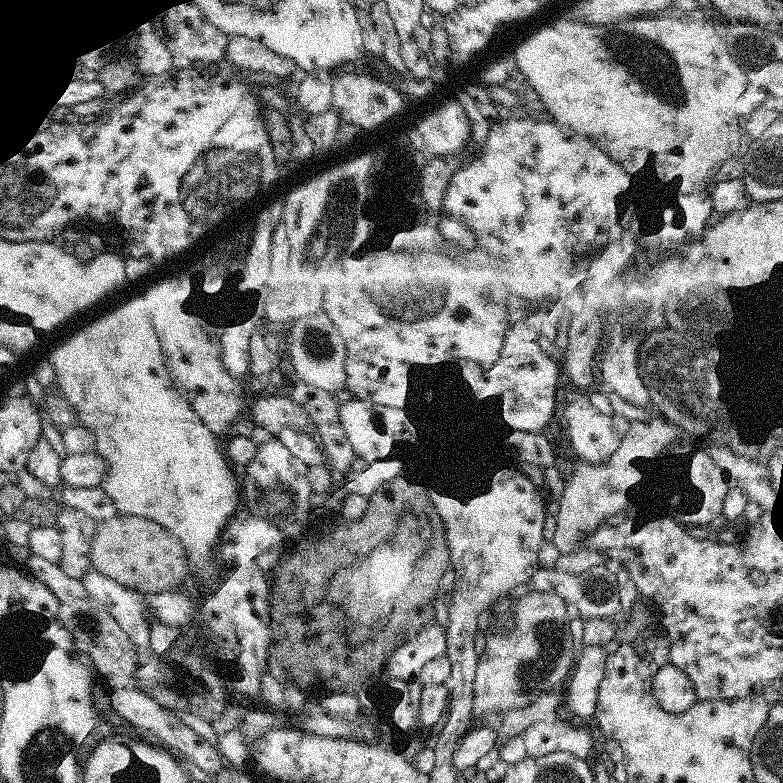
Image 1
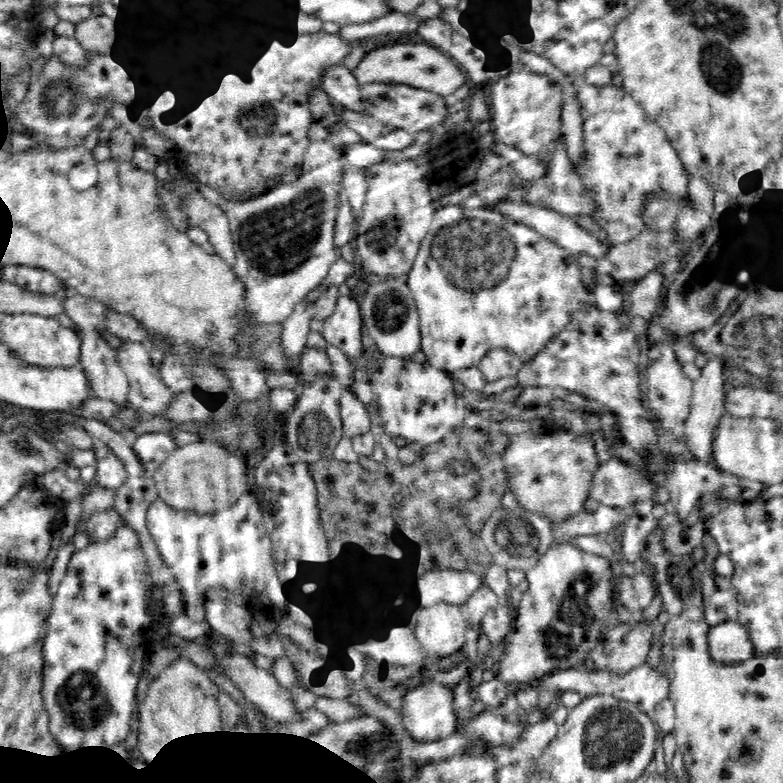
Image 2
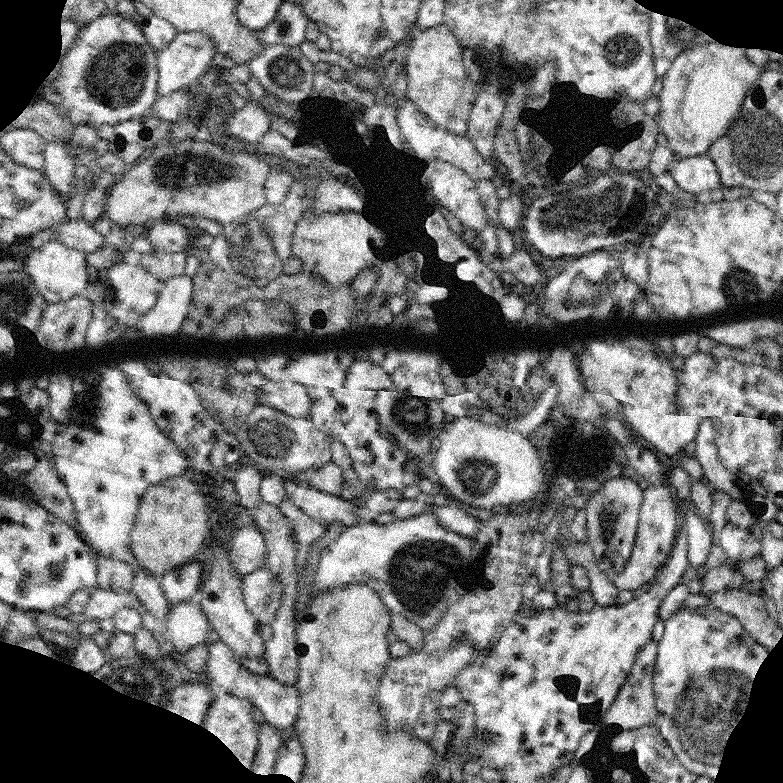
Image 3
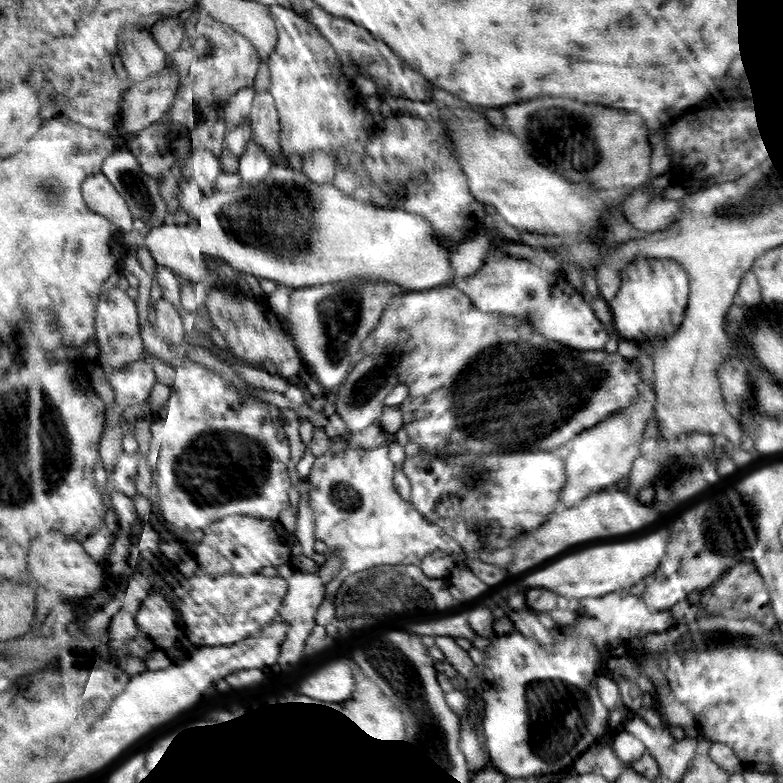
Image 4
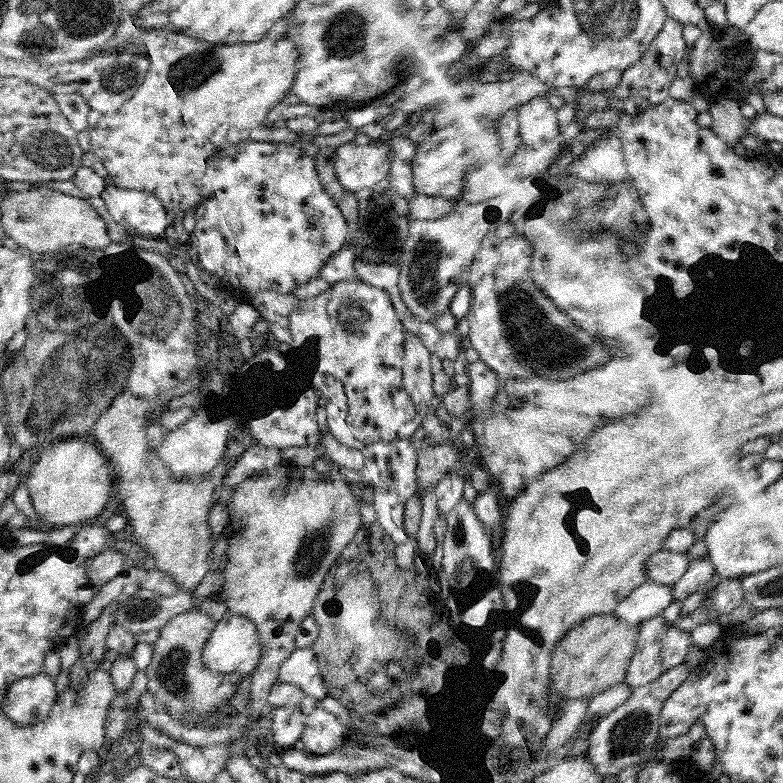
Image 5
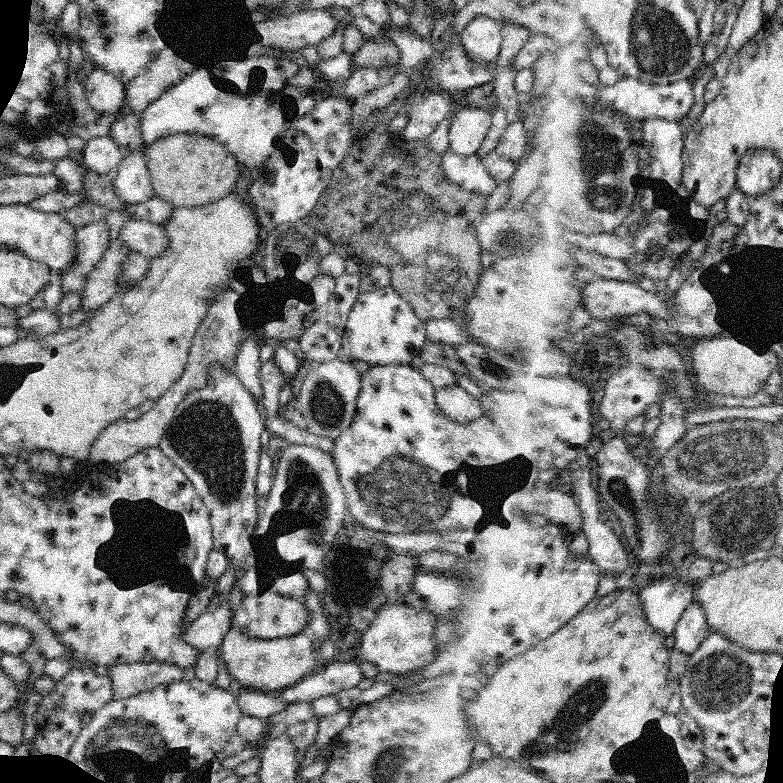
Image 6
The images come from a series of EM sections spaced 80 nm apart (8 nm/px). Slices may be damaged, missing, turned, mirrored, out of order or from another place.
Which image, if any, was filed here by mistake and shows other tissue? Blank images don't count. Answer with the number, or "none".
4

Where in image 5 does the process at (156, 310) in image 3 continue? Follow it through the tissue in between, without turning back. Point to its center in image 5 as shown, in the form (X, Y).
(300, 670)

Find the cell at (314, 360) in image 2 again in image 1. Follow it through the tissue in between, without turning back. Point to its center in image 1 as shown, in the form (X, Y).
(271, 412)

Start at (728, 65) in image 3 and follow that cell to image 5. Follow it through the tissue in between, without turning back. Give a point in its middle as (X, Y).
(40, 220)

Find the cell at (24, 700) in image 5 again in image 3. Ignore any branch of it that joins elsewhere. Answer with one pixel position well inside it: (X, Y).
(258, 3)

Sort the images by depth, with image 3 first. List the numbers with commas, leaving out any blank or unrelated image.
3, 2, 6, 1, 5

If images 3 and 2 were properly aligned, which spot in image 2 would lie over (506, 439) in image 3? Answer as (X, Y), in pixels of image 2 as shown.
(420, 226)

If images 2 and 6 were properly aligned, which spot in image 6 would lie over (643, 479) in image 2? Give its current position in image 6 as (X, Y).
(626, 314)

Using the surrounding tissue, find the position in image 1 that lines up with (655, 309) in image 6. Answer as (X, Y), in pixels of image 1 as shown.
(611, 527)

